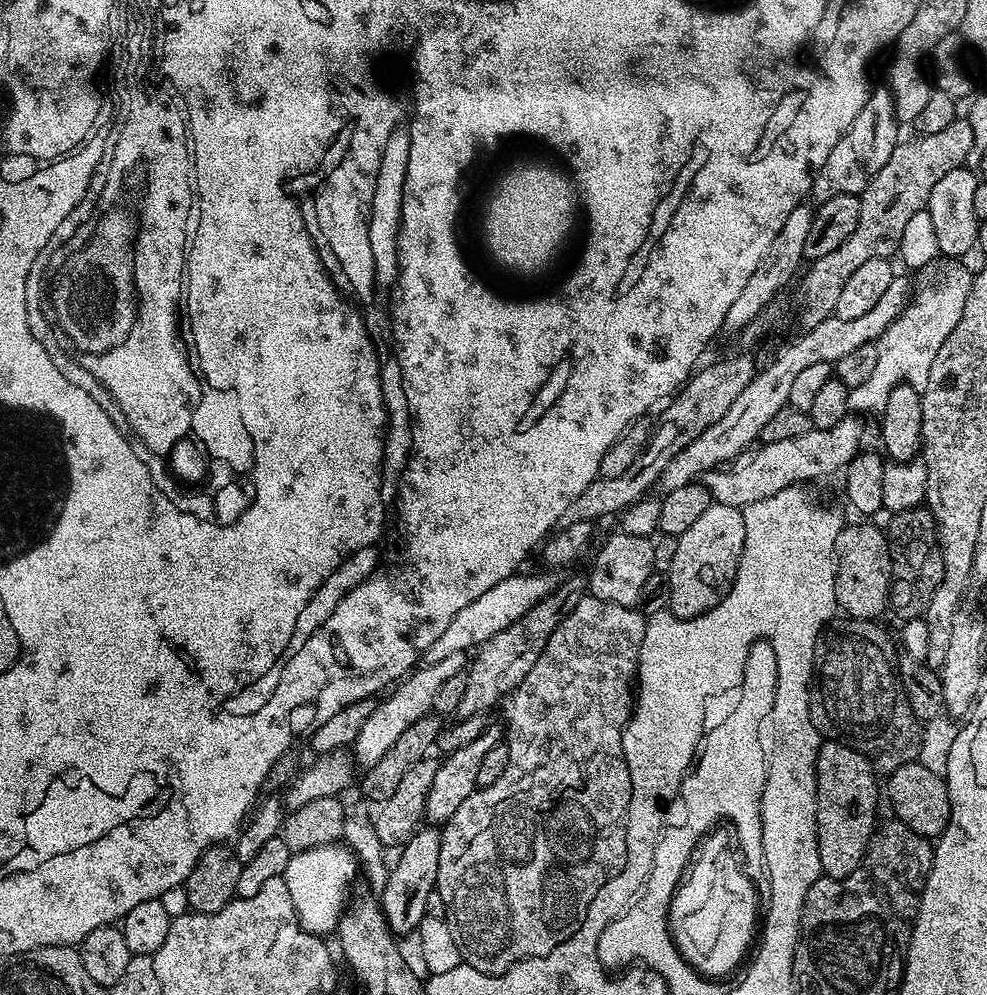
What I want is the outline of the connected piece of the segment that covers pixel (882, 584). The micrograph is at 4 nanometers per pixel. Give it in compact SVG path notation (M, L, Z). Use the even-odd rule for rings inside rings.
M871 522L845 523L836 539L836 603L845 617L853 620L876 620L889 607L888 591L892 589L892 563L886 532Z

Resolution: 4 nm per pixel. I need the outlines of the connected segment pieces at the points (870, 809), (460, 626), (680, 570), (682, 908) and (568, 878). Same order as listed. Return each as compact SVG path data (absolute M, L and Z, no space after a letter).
M825 739L818 750L816 759L816 837L818 838L818 858L820 859L820 871L825 876L841 880L854 870L862 862L862 858L868 849L868 843L872 833L878 827L876 820L876 803L881 803L882 792L876 789L878 773L872 769L870 761L858 750L854 750L841 740Z
M552 570L541 571L534 573L533 576L517 574L506 578L502 582L498 582L498 586L490 586L490 590L486 590L486 594L474 598L474 602L470 602L470 606L465 606L451 620L450 626L446 626L446 630L442 630L442 634L438 634L438 638L434 638L434 642L430 642L430 646L422 657L423 663L433 664L448 657L449 654L475 650L490 638L494 638L494 634L506 630L506 626L518 622L518 618L522 618L522 614L526 614L526 610L530 610L546 594L550 594L556 589L558 576L555 575L557 573Z
M713 502L704 513L680 536L676 537L674 562L666 573L668 578L668 608L680 620L689 620L701 616L706 610L718 606L736 580L738 566L742 558L742 550L746 542L746 522L741 509Z
M720 831L709 832L700 841L698 851L677 887L668 911L673 940L686 950L686 958L690 958L699 971L712 978L720 978L723 972L734 971L740 959L749 955L758 932L756 889L750 886L748 876L734 851L733 837L731 840Z
M586 594L570 610L570 614L550 634L542 658L534 662L530 674L522 678L510 697L512 705L508 708L508 728L506 724L506 743L508 745L508 765L502 770L502 778L485 788L477 788L458 810L454 810L451 820L443 825L438 850L438 874L436 875L435 895L444 903L443 915L446 917L453 941L457 944L463 963L474 966L474 970L499 974L512 968L519 960L529 960L535 956L550 954L562 942L566 942L580 928L590 902L602 890L610 877L622 870L626 862L626 818L630 806L630 770L622 750L622 734L634 711L634 681L636 667L642 650L642 638L646 616L636 608L618 606L614 602L600 600L597 596Z

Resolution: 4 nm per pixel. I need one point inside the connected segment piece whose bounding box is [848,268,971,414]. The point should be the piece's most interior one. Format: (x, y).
(907, 348)

